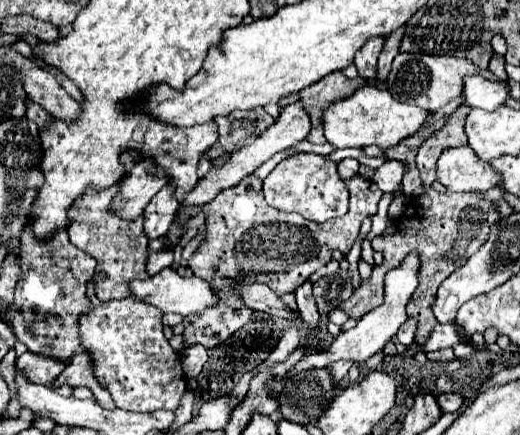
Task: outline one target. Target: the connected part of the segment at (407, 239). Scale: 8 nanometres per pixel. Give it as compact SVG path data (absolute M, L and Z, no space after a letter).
M467 105L457 107L455 113L445 123L445 127L435 131L429 139L425 139L421 143L419 153L417 153L417 169L421 173L423 195L415 197L407 205L405 213L395 221L395 233L393 235L379 235L371 241L375 251L383 251L385 261L381 267L373 267L371 277L367 281L363 281L361 287L351 295L351 299L341 305L341 309L353 319L361 319L367 311L379 307L379 303L383 303L383 281L385 281L387 271L399 267L399 263L403 263L403 259L411 251L415 251L419 255L419 261L421 261L419 287L415 289L415 293L411 295L411 299L407 303L409 319L417 321L415 345L423 345L423 341L427 341L427 335L431 335L431 331L439 323L435 319L435 315L431 315L431 303L435 303L435 295L437 295L437 289L443 283L443 279L447 279L447 275L451 275L451 271L455 271L459 265L463 265L487 241L491 227L495 223L499 223L499 219L501 219L499 207L495 207L495 201L487 201L481 191L437 193L433 189L435 163L437 163L439 155L447 147L467 145L467 135L465 135L465 127L463 127L467 111L471 111L471 107L467 107Z

